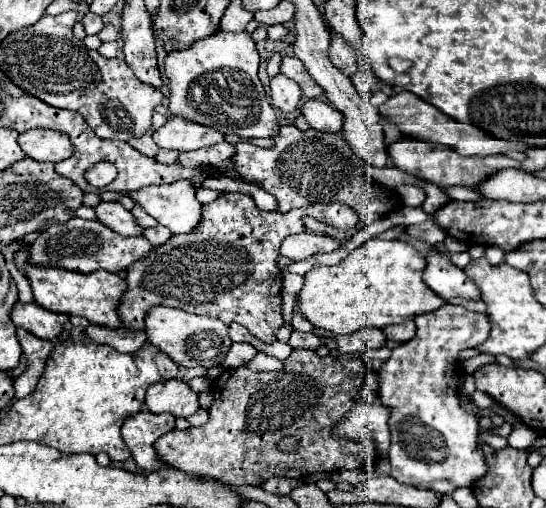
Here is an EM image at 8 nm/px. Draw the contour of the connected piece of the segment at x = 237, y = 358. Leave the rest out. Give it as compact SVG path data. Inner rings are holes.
M232 343L232 347L230 347L230 351L228 351L222 367L226 367L226 369L242 367L242 365L246 365L248 361L252 361L256 353L258 353L256 347L252 347L250 343Z

